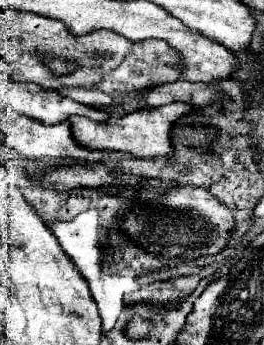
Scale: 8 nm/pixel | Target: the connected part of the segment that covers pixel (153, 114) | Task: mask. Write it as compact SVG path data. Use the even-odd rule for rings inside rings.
M170 103L150 111L136 111L122 119L108 119L108 123L94 123L86 117L72 117L72 133L80 145L90 149L114 149L122 153L132 153L136 157L172 157L172 125L192 111L186 103Z

